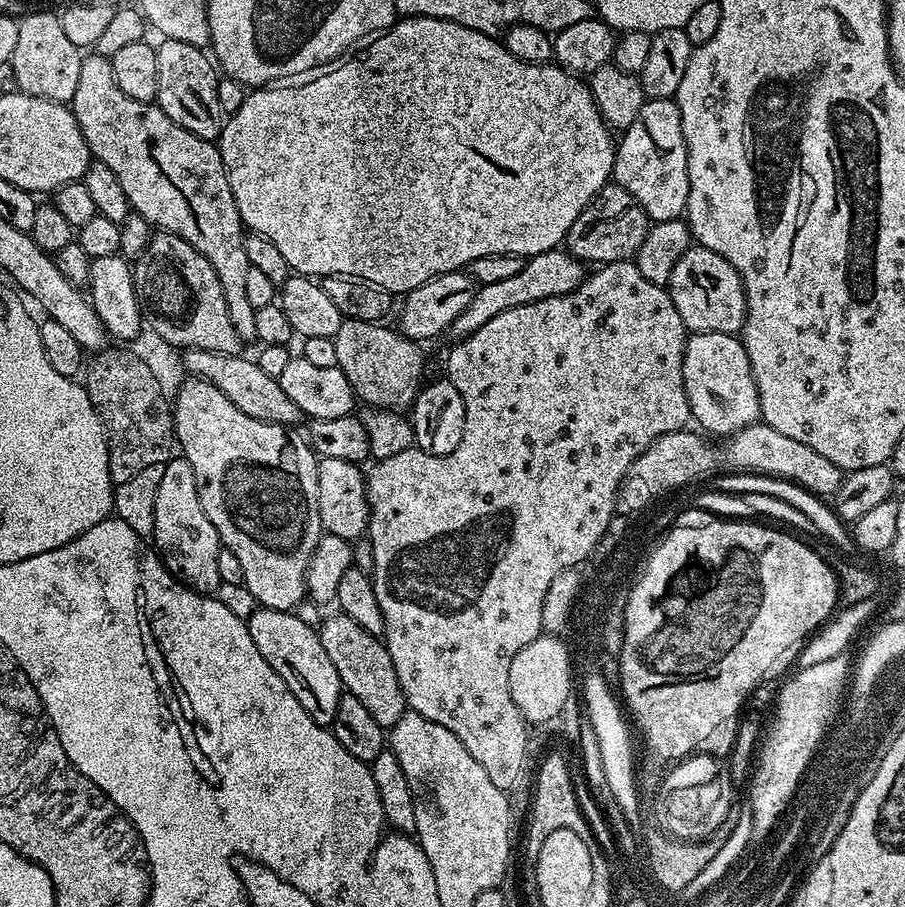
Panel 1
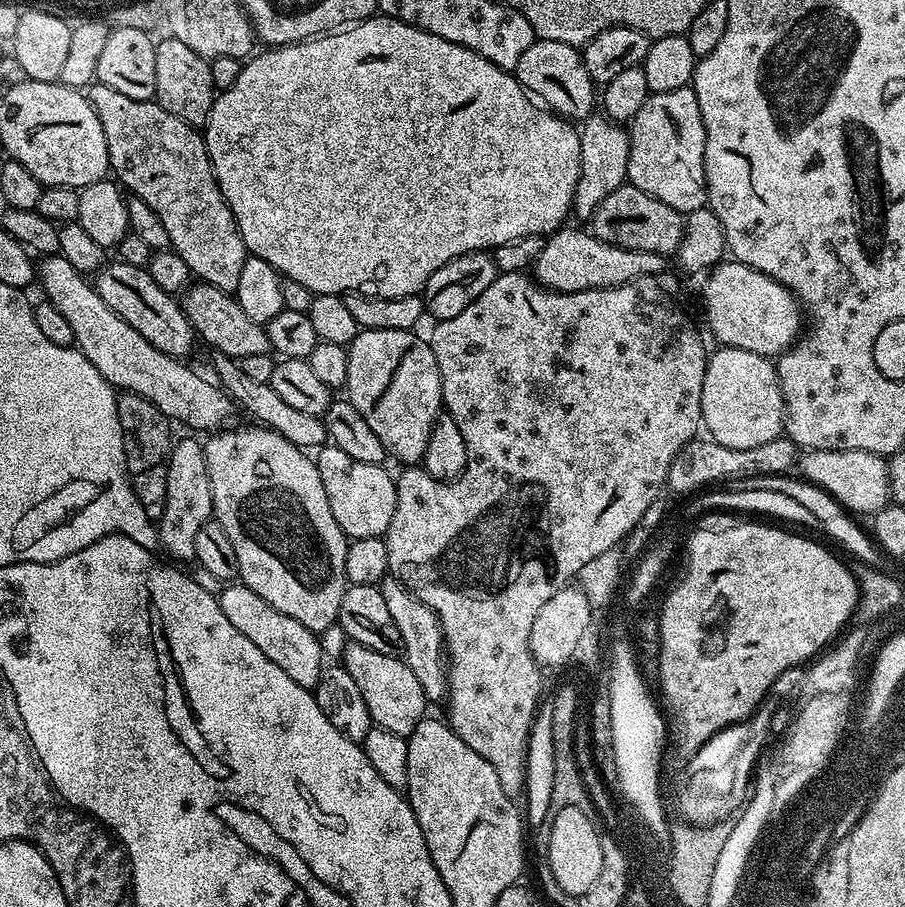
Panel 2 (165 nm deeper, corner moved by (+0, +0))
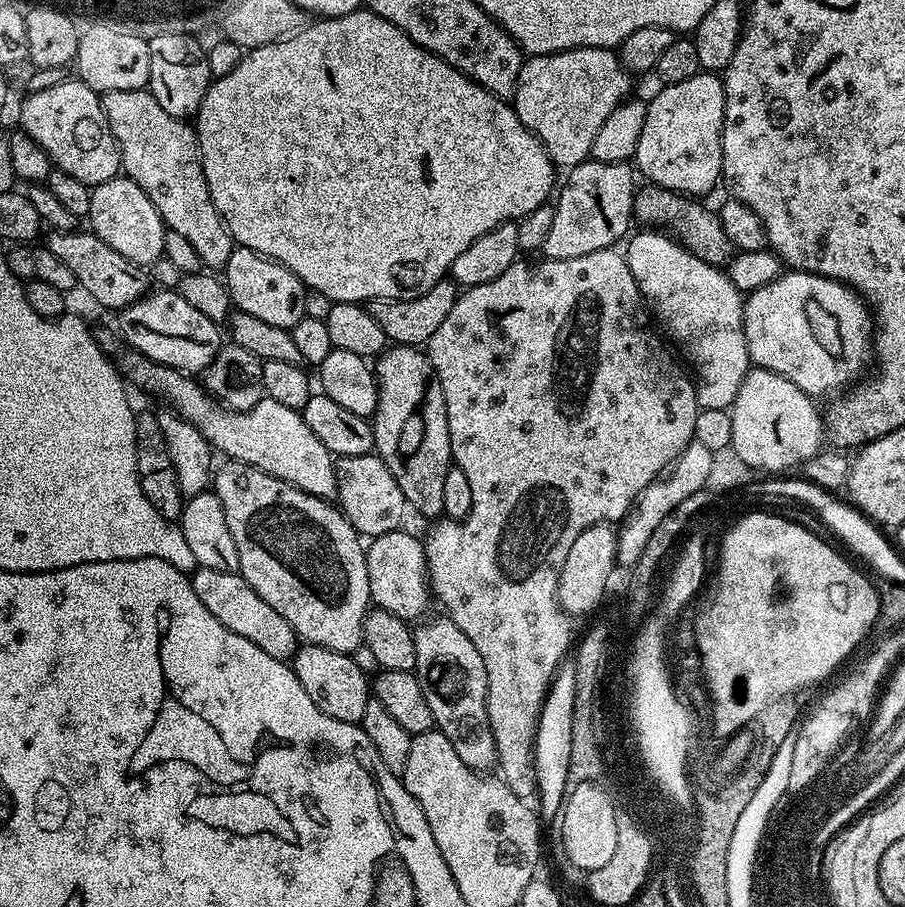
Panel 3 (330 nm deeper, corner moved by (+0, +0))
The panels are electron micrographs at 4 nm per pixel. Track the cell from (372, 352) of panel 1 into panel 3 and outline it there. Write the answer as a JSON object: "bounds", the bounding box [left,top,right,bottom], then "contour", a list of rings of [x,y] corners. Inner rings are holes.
{"bounds":[370,346,453,518],"contour":[[[392,346],[380,353],[374,364],[376,385],[378,386],[378,402],[376,410],[370,417],[374,434],[375,455],[394,474],[394,482],[398,482],[398,490],[402,490],[407,507],[424,516],[436,518],[444,511],[442,506],[442,481],[453,463],[450,446],[450,426],[446,414],[446,398],[442,394],[442,386],[438,382],[436,372],[428,361],[427,355],[416,346]]]}

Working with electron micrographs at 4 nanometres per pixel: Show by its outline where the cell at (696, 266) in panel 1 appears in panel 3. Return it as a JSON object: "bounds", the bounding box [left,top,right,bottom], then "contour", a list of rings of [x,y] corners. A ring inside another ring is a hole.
{"bounds":[744,270,874,398],"contour":[[[788,270],[774,282],[766,282],[766,286],[747,293],[744,301],[744,333],[746,334],[748,359],[755,367],[765,368],[774,374],[782,374],[782,378],[794,382],[794,386],[798,386],[798,390],[802,390],[807,396],[813,398],[821,398],[820,396],[826,395],[827,392],[832,392],[831,394],[839,393],[841,390],[847,389],[853,382],[859,381],[862,376],[860,371],[867,364],[869,367],[874,356],[874,317],[868,305],[848,285],[839,284],[837,280],[828,280],[825,276],[819,276],[813,272]]]}

